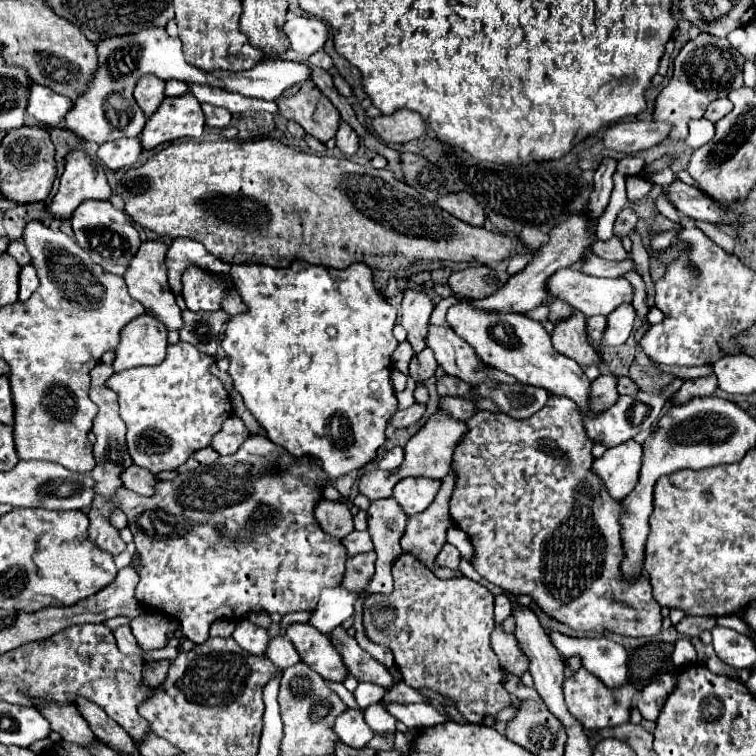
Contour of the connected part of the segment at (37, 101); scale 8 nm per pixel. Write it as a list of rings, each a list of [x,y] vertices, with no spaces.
[[[30,84],[26,112],[34,120],[38,120],[40,126],[58,126],[70,108],[72,108],[70,98],[60,96],[42,84]]]

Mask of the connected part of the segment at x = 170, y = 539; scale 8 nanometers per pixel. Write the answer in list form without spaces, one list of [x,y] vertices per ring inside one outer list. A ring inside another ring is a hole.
[[[258,434],[258,436],[250,436],[238,448],[238,452],[228,454],[228,456],[220,456],[218,462],[214,462],[212,466],[196,468],[194,472],[186,472],[186,474],[178,474],[178,478],[174,478],[174,480],[160,480],[156,484],[156,494],[152,498],[144,498],[144,496],[138,496],[136,492],[122,488],[114,500],[118,500],[120,510],[128,516],[128,522],[130,522],[128,528],[134,534],[134,544],[136,544],[136,550],[140,552],[142,564],[144,564],[138,570],[140,582],[136,586],[136,598],[140,600],[140,604],[144,608],[154,608],[154,610],[160,610],[160,612],[176,618],[182,624],[184,636],[188,640],[192,640],[194,644],[204,644],[208,640],[210,624],[216,620],[222,620],[222,618],[224,620],[242,620],[250,612],[268,612],[268,614],[274,614],[274,612],[278,612],[278,614],[314,612],[322,588],[336,586],[342,582],[344,562],[346,562],[346,550],[344,550],[342,542],[328,536],[320,528],[320,524],[314,520],[314,508],[318,506],[318,500],[324,498],[322,488],[326,482],[328,482],[328,478],[314,458],[310,458],[310,456],[296,458],[288,450],[284,450],[282,446],[274,444],[268,436]]]

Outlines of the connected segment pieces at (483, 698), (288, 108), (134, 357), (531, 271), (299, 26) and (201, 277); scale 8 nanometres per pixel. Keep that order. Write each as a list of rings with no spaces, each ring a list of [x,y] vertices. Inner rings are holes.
[[[402,554],[392,564],[394,592],[392,594],[372,594],[364,604],[364,630],[366,636],[392,650],[396,668],[402,672],[404,682],[412,688],[428,688],[456,700],[462,716],[472,724],[484,724],[486,716],[496,716],[502,708],[510,706],[510,694],[502,684],[502,668],[498,656],[492,650],[490,634],[496,628],[494,622],[494,594],[466,576],[440,580],[432,570],[410,554]]]
[[[302,84],[286,90],[276,104],[284,118],[298,122],[306,134],[320,142],[328,142],[336,136],[340,112],[314,84]]]
[[[142,314],[120,332],[120,344],[116,348],[114,372],[122,372],[138,366],[156,366],[166,356],[166,328],[150,314]]]
[[[574,212],[566,222],[554,226],[548,232],[548,242],[542,244],[538,250],[532,252],[530,264],[518,272],[512,274],[510,280],[506,282],[506,286],[502,286],[494,296],[482,298],[482,300],[470,300],[470,304],[474,304],[476,308],[482,308],[486,312],[518,312],[518,314],[526,314],[534,308],[538,308],[546,296],[548,296],[548,278],[566,266],[574,266],[576,262],[582,260],[582,252],[586,252],[586,240],[590,240],[590,236],[596,236],[596,230],[590,232],[590,216],[586,216],[586,212]]]
[[[288,16],[284,32],[290,38],[292,50],[302,54],[304,58],[322,50],[328,40],[326,24],[318,18],[308,18],[308,16]]]
[[[190,266],[182,276],[182,296],[188,310],[220,310],[220,300],[226,294],[226,284],[222,284],[214,274]]]

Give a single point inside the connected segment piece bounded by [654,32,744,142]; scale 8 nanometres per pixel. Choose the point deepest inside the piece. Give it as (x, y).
(707, 68)

